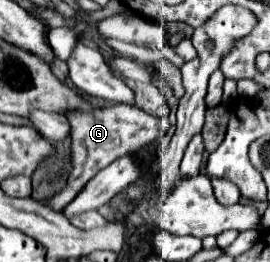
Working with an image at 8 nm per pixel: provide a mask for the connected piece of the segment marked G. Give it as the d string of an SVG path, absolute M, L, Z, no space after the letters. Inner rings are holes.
M112 105L112 107L100 107L100 109L94 109L90 113L78 113L78 111L66 113L66 117L68 117L68 121L72 125L74 169L72 169L72 173L68 177L66 187L46 201L46 205L52 211L60 213L84 189L88 179L92 179L108 163L112 163L120 155L140 151L146 145L152 145L152 143L160 141L170 129L170 121L168 119L152 117L152 115L148 115L142 109L132 107L132 105Z

